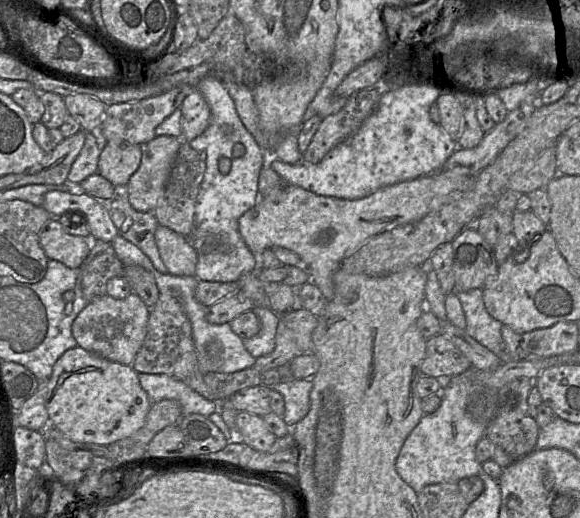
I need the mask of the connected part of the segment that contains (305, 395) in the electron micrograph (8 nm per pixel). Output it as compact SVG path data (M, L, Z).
M294 379L290 382L269 386L283 396L285 403L283 420L290 428L309 412L312 386L312 379Z

